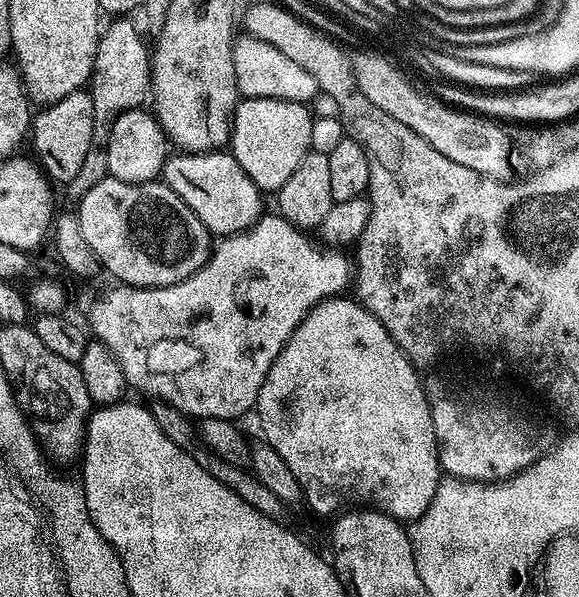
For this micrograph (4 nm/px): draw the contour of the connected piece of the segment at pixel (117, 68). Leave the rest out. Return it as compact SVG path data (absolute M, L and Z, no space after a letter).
M126 17L115 18L101 34L88 92L94 103L94 135L91 143L109 147L110 130L118 115L143 106L151 92L151 54L137 27Z

